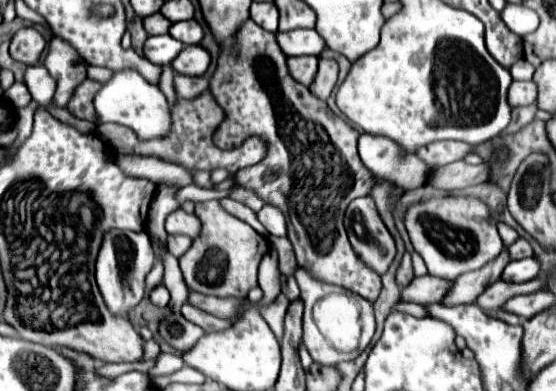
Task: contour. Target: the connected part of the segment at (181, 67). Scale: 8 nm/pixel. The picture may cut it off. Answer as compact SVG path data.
M192 45L186 47L174 61L172 67L182 73L182 75L204 75L206 69L210 65L210 53L200 47L200 45Z

